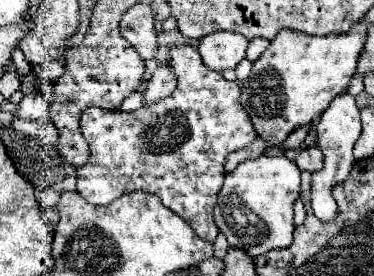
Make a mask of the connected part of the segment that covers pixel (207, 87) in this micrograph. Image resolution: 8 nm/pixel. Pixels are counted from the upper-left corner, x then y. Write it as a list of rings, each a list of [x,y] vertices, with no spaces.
[[[177,46],[169,50],[167,62],[177,66],[177,88],[159,104],[141,106],[135,112],[121,112],[121,110],[101,110],[101,108],[87,108],[81,114],[81,132],[89,144],[89,162],[77,170],[77,192],[95,206],[105,206],[117,200],[123,194],[133,190],[145,190],[177,212],[189,226],[197,232],[199,238],[207,242],[215,242],[219,228],[213,222],[213,206],[217,202],[217,192],[225,180],[225,158],[251,144],[257,138],[257,132],[249,120],[249,114],[241,106],[241,88],[235,82],[223,78],[221,72],[207,68],[199,56],[199,52],[189,46]]]

